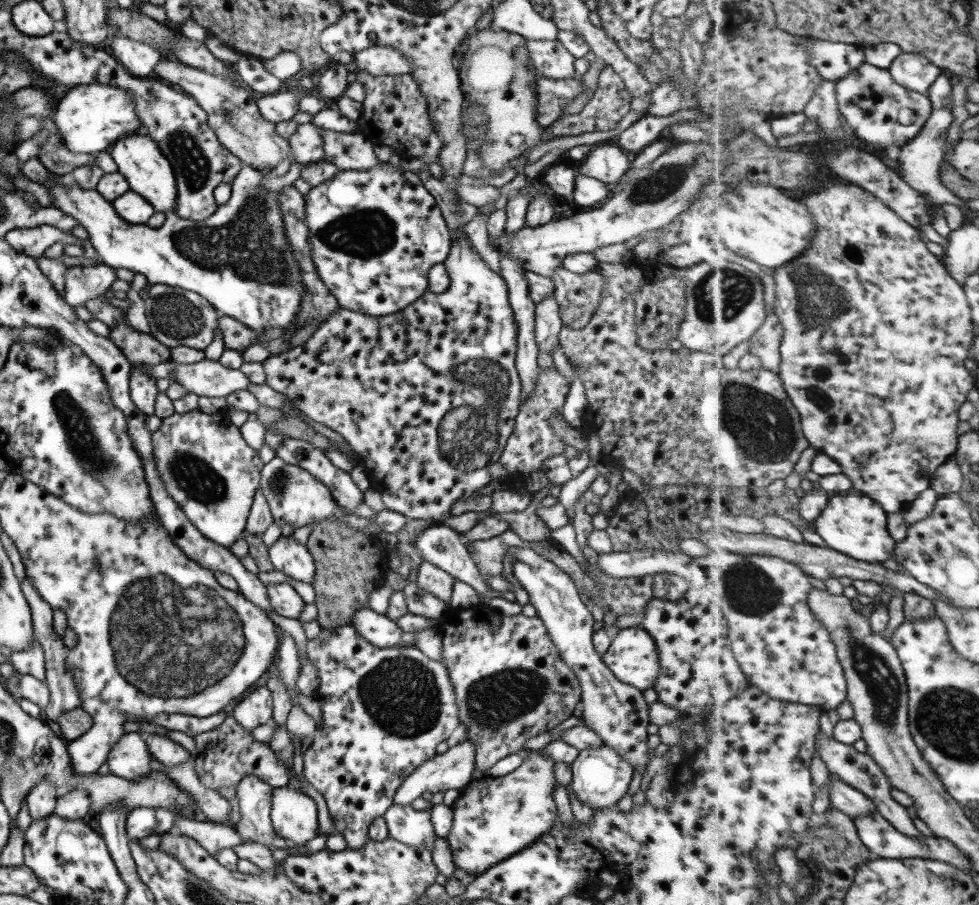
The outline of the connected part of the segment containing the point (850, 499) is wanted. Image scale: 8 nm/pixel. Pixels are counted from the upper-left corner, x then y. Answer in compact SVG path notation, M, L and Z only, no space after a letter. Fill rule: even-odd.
M858 490L839 495L832 495L827 509L815 522L817 533L823 538L830 548L834 548L852 558L881 564L886 560L895 558L897 545L889 530L889 512L872 499Z

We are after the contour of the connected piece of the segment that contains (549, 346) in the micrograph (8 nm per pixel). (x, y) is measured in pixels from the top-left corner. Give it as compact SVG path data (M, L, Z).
M554 295L535 303L535 341L539 352L553 354L559 345L559 334L563 327L560 308Z

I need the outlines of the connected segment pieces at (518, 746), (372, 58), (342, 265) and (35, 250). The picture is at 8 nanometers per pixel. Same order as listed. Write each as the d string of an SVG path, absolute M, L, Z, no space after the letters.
M458 609L458 634L456 634L456 618L452 618L452 622L446 622L440 626L438 633L442 637L442 658L443 664L448 671L448 676L451 678L454 690L455 699L458 707L458 718L461 720L461 724L468 730L468 741L472 741L475 744L475 763L476 766L487 774L487 771L498 762L502 760L505 756L510 756L510 754L516 754L523 749L524 743L530 741L530 739L536 737L540 733L549 733L552 731L553 727L558 726L558 724L564 723L567 719L572 718L573 710L581 700L581 688L578 679L575 674L571 672L571 668L564 664L561 659L558 647L550 640L548 636L548 631L544 626L544 623L540 618L535 616L530 618L525 614L517 614L512 616L500 616L500 618L490 618L488 612L484 610L464 610Z
M373 47L366 48L361 52L353 54L351 70L365 70L378 75L406 75L411 68L411 61L404 57L396 47Z
M382 163L368 170L342 170L340 169L330 180L314 185L305 198L306 226L309 232L309 243L312 248L312 263L314 263L320 280L326 288L336 296L339 306L367 314L368 316L386 316L403 310L418 300L424 292L428 291L428 273L432 265L444 263L451 250L450 231L442 217L440 207L436 204L434 196L424 187L418 175L412 171L404 171L398 165Z
M49 224L34 228L17 228L7 232L4 239L18 253L34 258L44 255L44 252L56 242L73 245L80 240L71 233L54 228Z

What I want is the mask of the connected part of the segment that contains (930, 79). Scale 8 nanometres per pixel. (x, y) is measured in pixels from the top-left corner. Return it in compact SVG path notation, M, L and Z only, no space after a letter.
M905 53L889 69L902 86L928 94L943 68L925 55Z

